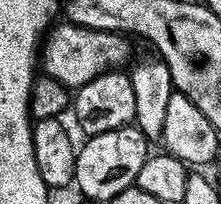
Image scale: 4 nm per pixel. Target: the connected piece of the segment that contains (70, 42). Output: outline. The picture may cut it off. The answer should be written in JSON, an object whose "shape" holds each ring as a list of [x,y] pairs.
{"shape":[[[56,23],[42,41],[42,69],[47,76],[58,79],[58,83],[75,91],[98,75],[123,70],[133,60],[131,43],[123,33],[90,31],[90,27]]]}

